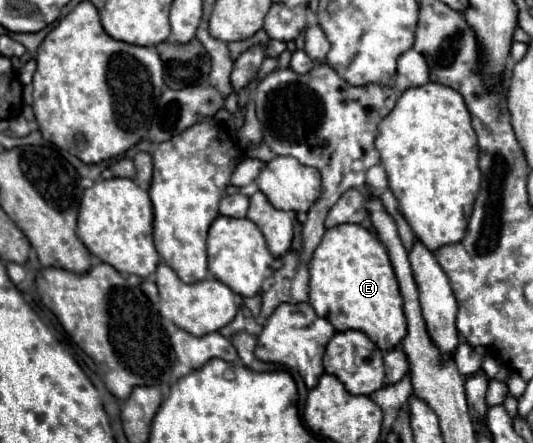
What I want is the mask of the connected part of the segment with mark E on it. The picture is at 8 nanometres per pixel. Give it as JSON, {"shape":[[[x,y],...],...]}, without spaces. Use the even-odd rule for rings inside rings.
{"shape":[[[340,224],[326,230],[308,270],[310,304],[338,332],[360,330],[382,352],[394,350],[404,340],[408,330],[398,282],[386,248],[372,232],[358,224]]]}

